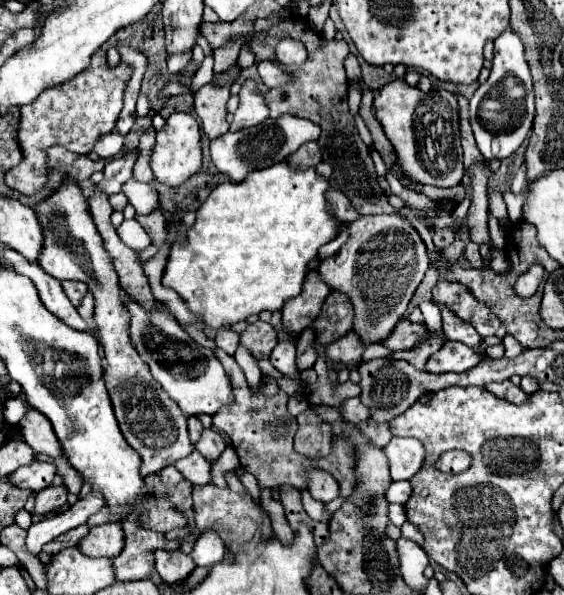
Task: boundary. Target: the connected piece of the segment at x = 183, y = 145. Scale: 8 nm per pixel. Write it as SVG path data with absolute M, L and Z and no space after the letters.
M172 113L164 127L160 131L156 131L156 145L152 147L152 155L150 155L150 165L152 165L152 171L154 171L154 177L168 185L168 187L178 187L182 185L186 179L190 179L192 175L196 175L202 167L202 153L198 153L200 149L200 125L198 121L190 115L190 113Z

